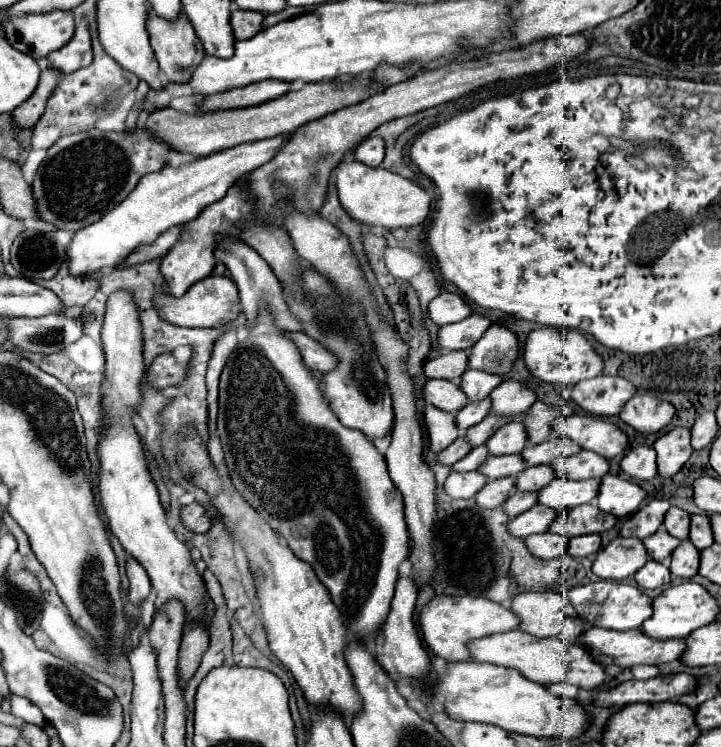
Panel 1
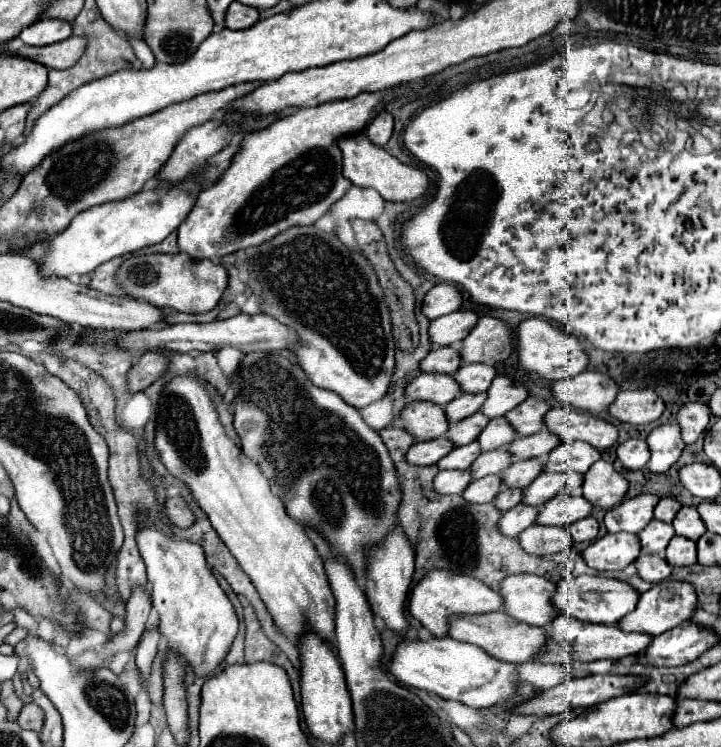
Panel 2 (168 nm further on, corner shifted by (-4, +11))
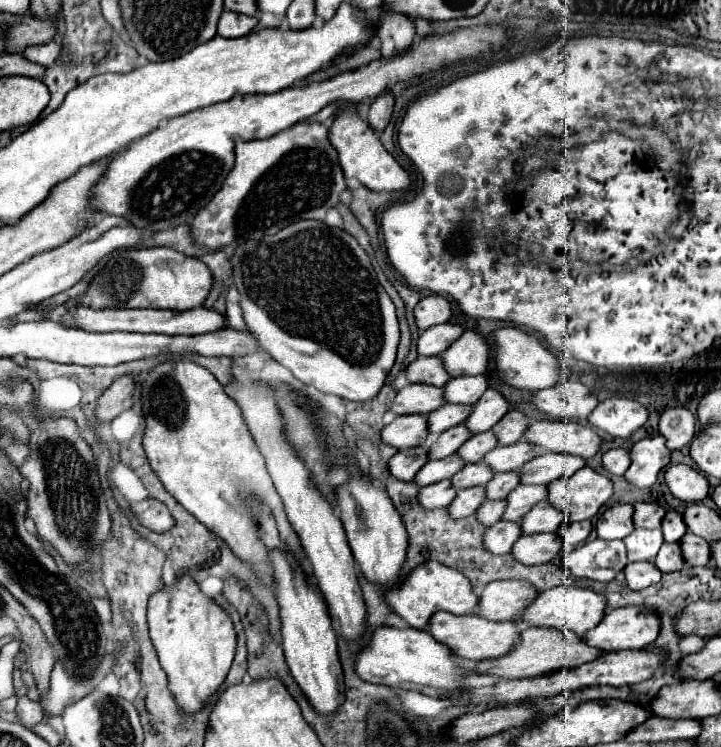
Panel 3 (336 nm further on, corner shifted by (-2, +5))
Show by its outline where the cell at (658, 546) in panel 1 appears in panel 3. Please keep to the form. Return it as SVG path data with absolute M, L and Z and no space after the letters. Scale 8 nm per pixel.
M635 529L627 539L623 539L623 543L629 561L653 561L663 543L663 535L661 529Z

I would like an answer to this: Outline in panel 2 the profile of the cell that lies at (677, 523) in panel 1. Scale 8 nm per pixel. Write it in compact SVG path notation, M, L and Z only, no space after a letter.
M663 497L663 499L657 503L657 507L655 507L655 519L665 521L665 523L671 523L679 509L681 509L681 503L679 503L677 499L673 499L673 497Z

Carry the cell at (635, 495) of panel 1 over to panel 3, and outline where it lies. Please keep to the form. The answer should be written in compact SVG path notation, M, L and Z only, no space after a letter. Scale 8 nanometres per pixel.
M581 467L573 475L547 485L547 499L571 521L593 519L611 495L613 483L591 467Z

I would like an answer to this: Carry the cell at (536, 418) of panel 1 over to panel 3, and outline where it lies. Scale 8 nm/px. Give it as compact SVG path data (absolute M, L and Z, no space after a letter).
M509 411L507 415L503 415L499 423L495 423L491 431L495 431L499 445L513 445L523 437L527 427L529 427L529 421L521 411Z

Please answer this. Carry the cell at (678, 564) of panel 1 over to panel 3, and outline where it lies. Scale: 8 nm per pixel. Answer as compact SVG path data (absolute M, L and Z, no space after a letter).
M663 543L663 547L659 549L655 557L655 565L659 567L661 573L673 573L673 571L683 569L683 557L681 557L679 543Z

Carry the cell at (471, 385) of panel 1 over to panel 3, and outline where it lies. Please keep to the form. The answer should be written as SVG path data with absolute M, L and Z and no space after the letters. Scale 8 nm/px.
M455 377L443 387L445 403L477 403L487 389L487 379L479 377Z

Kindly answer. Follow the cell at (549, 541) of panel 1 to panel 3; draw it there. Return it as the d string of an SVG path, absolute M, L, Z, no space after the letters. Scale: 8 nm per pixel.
M559 533L521 535L513 545L513 557L525 565L543 565L553 561L563 547Z

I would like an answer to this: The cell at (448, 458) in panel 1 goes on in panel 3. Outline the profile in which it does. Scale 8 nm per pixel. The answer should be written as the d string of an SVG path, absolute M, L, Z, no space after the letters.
M411 447L411 449L399 449L395 457L389 459L389 473L395 479L401 481L413 481L415 473L427 463L427 447Z

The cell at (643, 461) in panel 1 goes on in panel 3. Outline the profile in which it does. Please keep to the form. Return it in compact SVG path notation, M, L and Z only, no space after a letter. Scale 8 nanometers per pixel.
M609 449L603 453L603 469L609 475L623 475L629 465L631 465L631 459L625 449Z

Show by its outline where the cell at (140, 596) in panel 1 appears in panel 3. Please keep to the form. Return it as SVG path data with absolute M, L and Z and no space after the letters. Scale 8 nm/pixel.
M109 653L103 663L99 665L99 669L95 671L93 677L85 679L85 681L77 681L73 677L69 677L61 663L55 663L55 669L53 669L53 675L51 675L51 683L49 683L49 689L47 689L47 695L43 697L41 701L41 707L43 707L43 713L45 715L51 715L51 717L61 717L63 713L63 707L83 699L87 693L91 693L99 683L101 679L105 677L105 673L115 665L115 655Z

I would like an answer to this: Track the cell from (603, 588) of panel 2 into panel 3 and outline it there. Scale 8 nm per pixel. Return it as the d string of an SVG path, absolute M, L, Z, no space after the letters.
M553 587L547 591L541 591L537 599L527 605L517 617L515 623L527 625L527 627L549 627L559 631L571 631L571 635L583 637L591 627L597 627L599 621L605 615L605 597L581 587Z

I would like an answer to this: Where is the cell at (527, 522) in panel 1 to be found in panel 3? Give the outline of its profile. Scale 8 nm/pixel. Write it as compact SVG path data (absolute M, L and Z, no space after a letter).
M499 521L491 527L487 527L487 531L483 535L483 545L489 553L505 555L505 553L511 553L511 547L519 537L521 537L521 527L517 523Z

